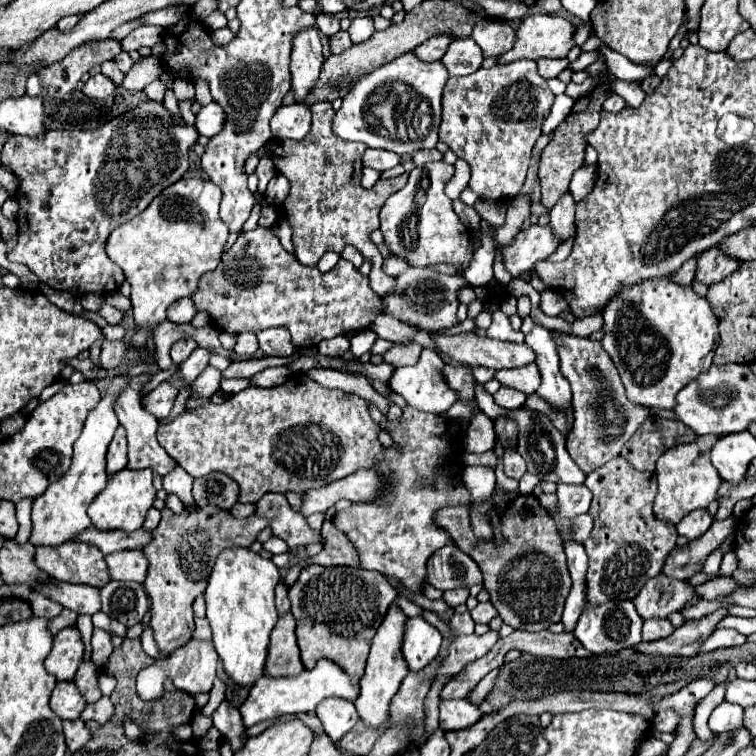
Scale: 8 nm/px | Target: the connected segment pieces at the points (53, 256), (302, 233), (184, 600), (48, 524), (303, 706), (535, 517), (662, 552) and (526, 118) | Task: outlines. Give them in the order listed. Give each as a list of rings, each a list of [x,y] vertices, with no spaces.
[[[143,101],[139,103],[137,107],[129,109],[127,113],[119,115],[119,117],[113,117],[111,121],[107,121],[105,125],[97,127],[97,129],[55,129],[48,130],[47,135],[43,139],[27,139],[27,135],[13,135],[1,149],[1,161],[5,167],[9,167],[15,175],[19,175],[23,181],[19,185],[19,191],[17,191],[17,201],[19,201],[19,213],[17,213],[17,225],[19,225],[19,239],[17,239],[17,247],[9,253],[9,261],[15,261],[15,263],[23,263],[27,265],[43,285],[49,285],[51,289],[57,289],[57,291],[67,291],[67,293],[73,293],[73,295],[81,295],[81,293],[91,293],[91,291],[99,291],[101,295],[107,295],[115,289],[121,287],[121,283],[125,281],[123,277],[123,271],[119,269],[119,265],[115,265],[107,253],[105,253],[105,239],[107,235],[111,233],[113,227],[133,219],[135,215],[139,215],[165,187],[177,183],[185,171],[189,169],[189,149],[197,143],[197,137],[199,133],[195,131],[195,127],[187,125],[181,117],[175,117],[167,111],[167,107],[161,103],[161,101]]]
[[[315,103],[311,107],[313,125],[305,139],[291,141],[291,139],[277,139],[269,141],[265,147],[259,149],[259,155],[267,155],[273,163],[285,163],[285,175],[291,183],[291,191],[283,203],[277,207],[279,217],[287,219],[293,229],[293,247],[295,257],[303,265],[317,265],[325,251],[341,253],[345,245],[353,245],[361,251],[365,259],[373,261],[373,279],[371,289],[383,297],[395,289],[395,279],[383,275],[381,263],[383,257],[377,251],[375,243],[371,241],[371,231],[379,227],[379,211],[387,197],[391,197],[403,183],[407,183],[407,173],[393,177],[393,179],[379,179],[371,189],[361,185],[361,167],[363,167],[363,153],[367,149],[365,143],[351,143],[339,139],[331,123],[335,119],[335,111],[331,103]]]
[[[215,505],[185,507],[181,513],[173,513],[167,507],[161,511],[161,523],[151,531],[151,543],[143,547],[149,561],[143,585],[151,597],[151,629],[163,653],[171,653],[191,639],[195,629],[191,603],[203,595],[217,555],[227,547],[249,547],[265,527],[267,519],[257,513],[237,519]]]
[[[117,373],[111,379],[111,383],[105,389],[105,395],[97,403],[97,407],[89,411],[81,437],[75,441],[75,447],[73,447],[75,457],[73,457],[73,463],[71,463],[67,475],[63,475],[63,479],[57,479],[55,483],[51,483],[51,487],[47,487],[47,491],[43,495],[39,495],[39,499],[35,499],[33,531],[29,537],[29,541],[33,545],[53,545],[53,547],[61,545],[61,543],[69,541],[75,533],[81,533],[83,529],[87,529],[91,525],[91,519],[87,519],[87,507],[93,501],[93,497],[97,493],[101,493],[103,487],[107,485],[105,453],[107,453],[107,447],[119,425],[113,405],[115,405],[115,399],[129,387],[129,381],[131,379],[127,373]]]
[[[321,659],[311,671],[303,671],[297,677],[261,677],[249,691],[249,697],[239,707],[245,727],[257,725],[267,719],[277,719],[281,715],[295,715],[295,713],[311,713],[317,703],[325,697],[343,697],[353,701],[357,697],[357,689],[351,685],[347,673],[341,671],[333,661]]]
[[[519,495],[519,499],[511,501],[511,505],[507,507],[507,511],[501,517],[503,521],[503,535],[507,537],[507,545],[505,547],[495,547],[491,541],[481,541],[473,535],[471,525],[469,525],[469,505],[459,505],[459,507],[445,507],[435,515],[435,523],[441,525],[443,529],[447,529],[451,533],[451,539],[455,541],[455,545],[467,553],[477,567],[483,573],[485,579],[485,589],[491,595],[491,603],[495,605],[495,609],[499,611],[501,619],[511,625],[513,629],[523,629],[523,631],[543,631],[547,629],[551,623],[561,621],[561,613],[563,613],[563,605],[565,599],[571,591],[571,575],[567,569],[567,559],[563,553],[563,545],[561,545],[561,537],[557,535],[557,527],[551,519],[551,515],[539,505],[535,495]]]
[[[621,455],[607,461],[603,467],[587,475],[585,485],[593,493],[593,503],[589,515],[593,517],[593,531],[583,543],[589,569],[587,569],[587,597],[591,605],[601,605],[607,601],[635,599],[641,587],[655,575],[661,573],[667,555],[675,549],[677,531],[665,521],[655,519],[653,501],[657,481],[653,475],[651,493],[651,473],[635,471],[627,459]]]
[[[513,61],[507,65],[495,65],[491,69],[479,69],[475,75],[463,79],[449,77],[443,89],[443,115],[439,127],[439,141],[447,143],[449,149],[471,167],[469,187],[479,199],[509,201],[515,197],[525,181],[529,169],[531,149],[541,135],[541,125],[553,107],[555,95],[549,91],[547,81],[537,73],[535,61]]]

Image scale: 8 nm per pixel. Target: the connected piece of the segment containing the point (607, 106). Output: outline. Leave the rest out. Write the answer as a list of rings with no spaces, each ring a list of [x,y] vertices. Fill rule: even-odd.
[[[611,93],[609,99],[603,103],[603,109],[605,109],[605,111],[611,111],[611,113],[621,111],[623,107],[625,107],[625,99],[623,99],[621,95],[617,95],[617,93]]]

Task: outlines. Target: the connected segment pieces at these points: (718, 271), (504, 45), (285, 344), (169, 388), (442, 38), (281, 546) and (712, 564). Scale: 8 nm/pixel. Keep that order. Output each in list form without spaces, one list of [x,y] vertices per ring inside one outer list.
[[[711,247],[697,257],[697,273],[695,277],[707,285],[725,279],[739,267],[739,259],[731,259],[731,255],[723,253],[719,247]]]
[[[491,17],[479,19],[471,37],[483,49],[485,57],[499,57],[515,45],[515,29],[507,21]]]
[[[265,329],[257,333],[257,341],[259,341],[259,349],[265,355],[275,355],[275,357],[289,357],[291,353],[295,353],[297,349],[291,345],[291,335],[283,329]]]
[[[161,383],[157,389],[153,389],[151,393],[145,395],[143,401],[143,409],[147,413],[151,413],[157,421],[161,419],[167,419],[169,417],[169,411],[173,407],[173,401],[177,397],[177,387],[173,387],[171,383]]]
[[[433,35],[425,43],[421,43],[413,53],[421,61],[439,61],[445,55],[445,51],[451,45],[451,41],[455,41],[455,39],[457,39],[455,35]]]
[[[271,537],[269,541],[265,541],[263,543],[263,547],[267,549],[267,551],[271,551],[271,553],[287,553],[289,551],[289,547],[287,547],[287,543],[283,543],[283,539],[279,539],[279,537]]]
[[[717,551],[717,553],[713,553],[713,555],[709,555],[709,559],[705,561],[705,567],[703,567],[703,573],[705,575],[717,575],[717,571],[719,571],[719,563],[721,563],[721,553]]]

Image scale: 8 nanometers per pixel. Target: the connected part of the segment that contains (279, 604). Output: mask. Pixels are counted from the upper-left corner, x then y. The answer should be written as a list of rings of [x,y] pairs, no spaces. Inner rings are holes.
[[[283,583],[277,585],[275,589],[275,607],[277,607],[277,615],[285,615],[289,611],[289,599],[287,599],[287,587]]]

